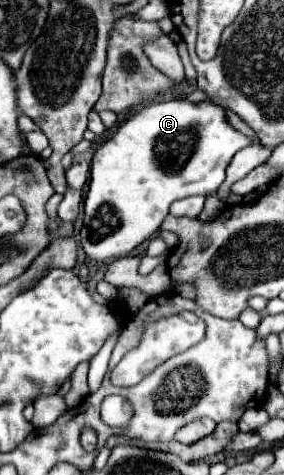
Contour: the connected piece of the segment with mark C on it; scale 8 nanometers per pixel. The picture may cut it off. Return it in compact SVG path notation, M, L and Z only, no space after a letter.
M169 99L143 107L129 121L125 121L115 131L115 135L109 137L93 155L83 229L79 233L79 241L87 253L87 259L95 263L109 263L127 257L133 249L137 249L143 241L159 231L161 221L167 217L169 205L175 199L209 195L211 191L217 191L225 181L225 167L233 155L251 143L251 137L237 131L227 121L225 107L219 107L209 99L201 103L191 103L187 99Z

